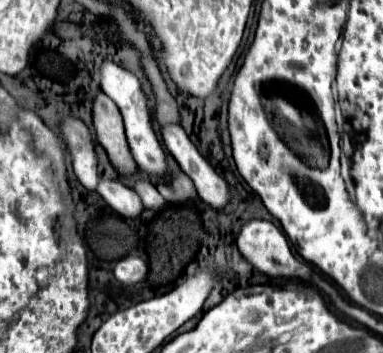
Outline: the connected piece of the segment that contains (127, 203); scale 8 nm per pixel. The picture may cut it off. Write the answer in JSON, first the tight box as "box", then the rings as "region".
{"box":[97,179,143,217],"region":[[[101,179],[97,185],[97,193],[105,199],[105,203],[123,217],[137,217],[143,211],[143,203],[133,189],[115,179]]]}

